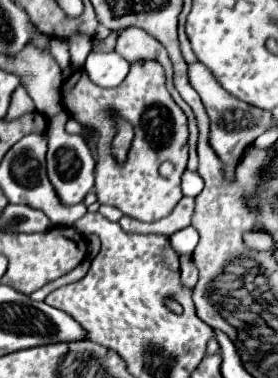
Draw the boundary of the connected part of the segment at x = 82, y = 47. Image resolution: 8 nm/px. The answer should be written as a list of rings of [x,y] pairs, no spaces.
[[[91,36],[69,38],[69,54],[71,54],[71,64],[75,64],[75,68],[83,68],[89,52],[91,52]]]

